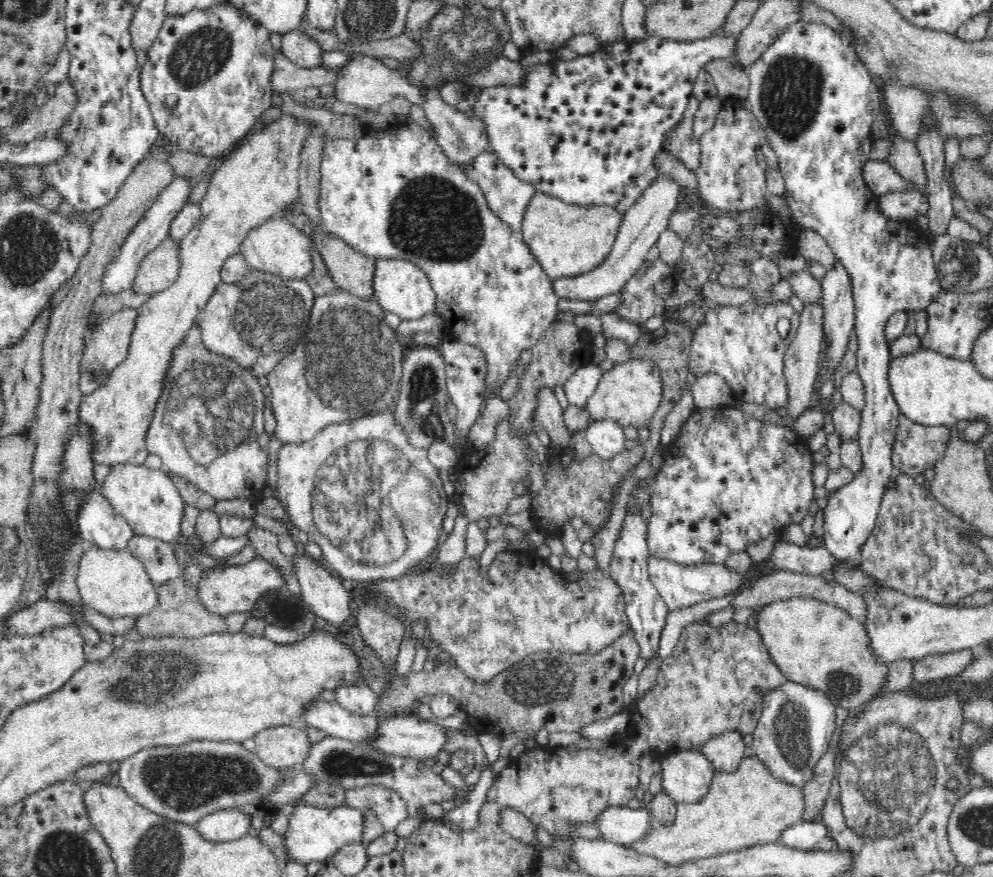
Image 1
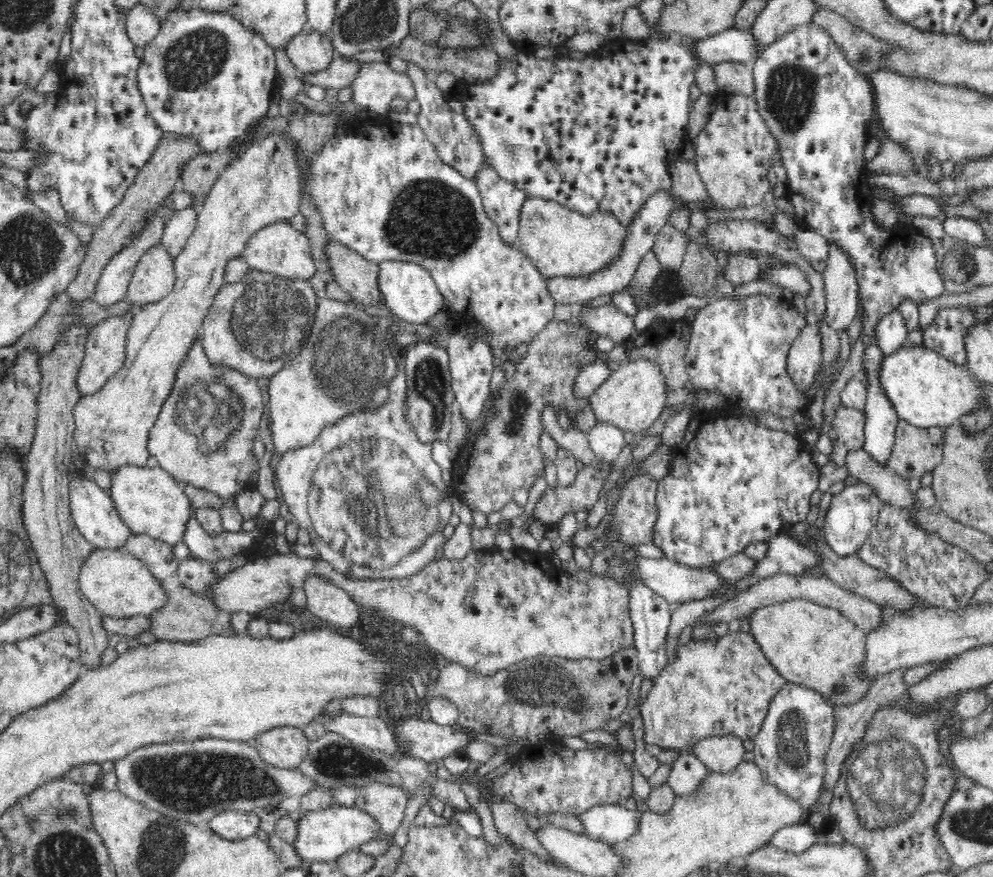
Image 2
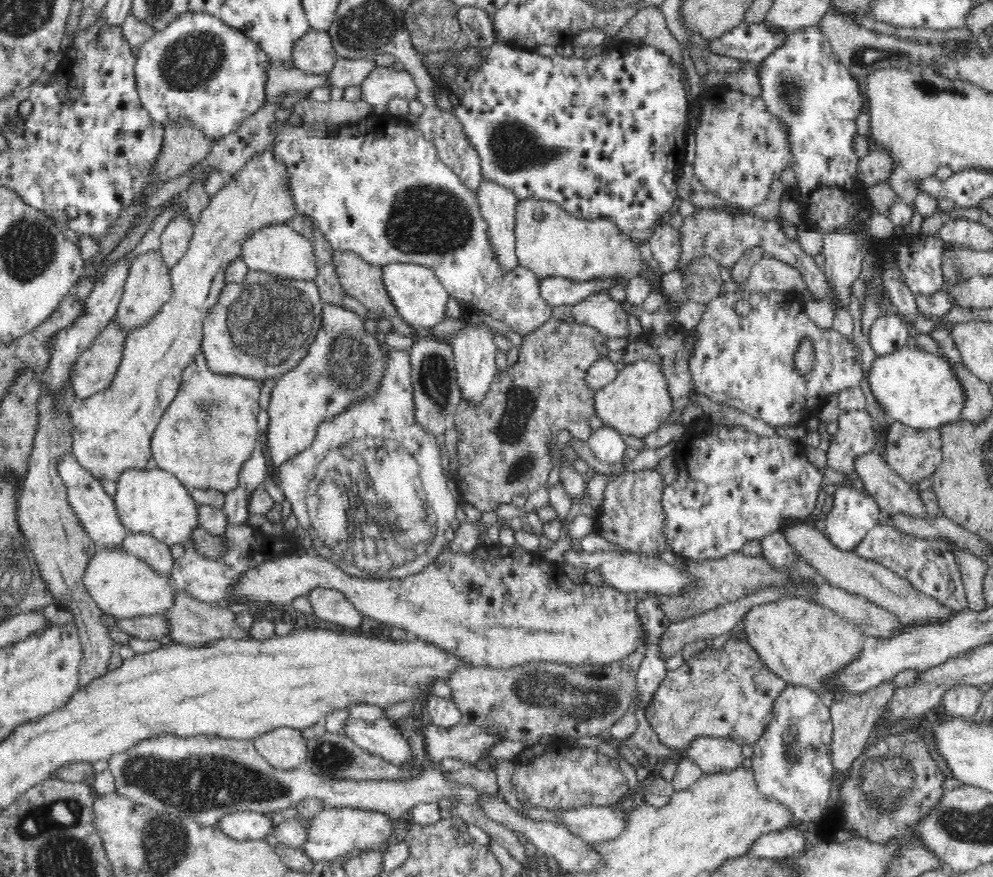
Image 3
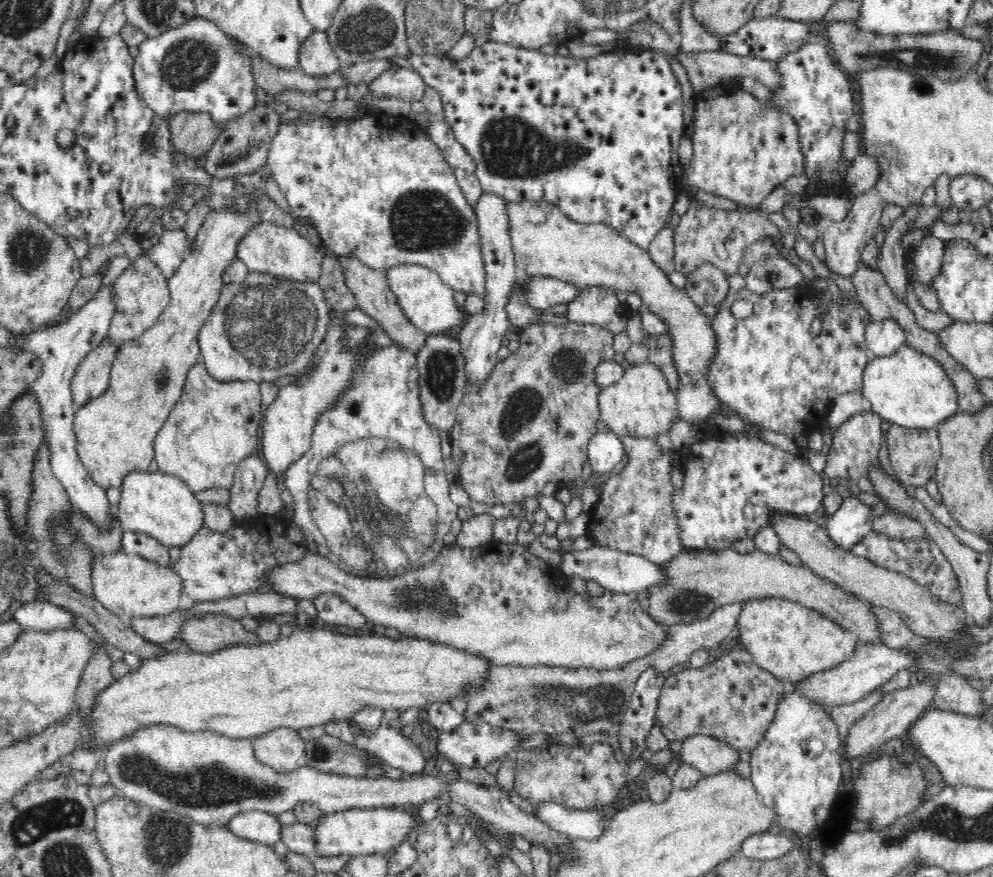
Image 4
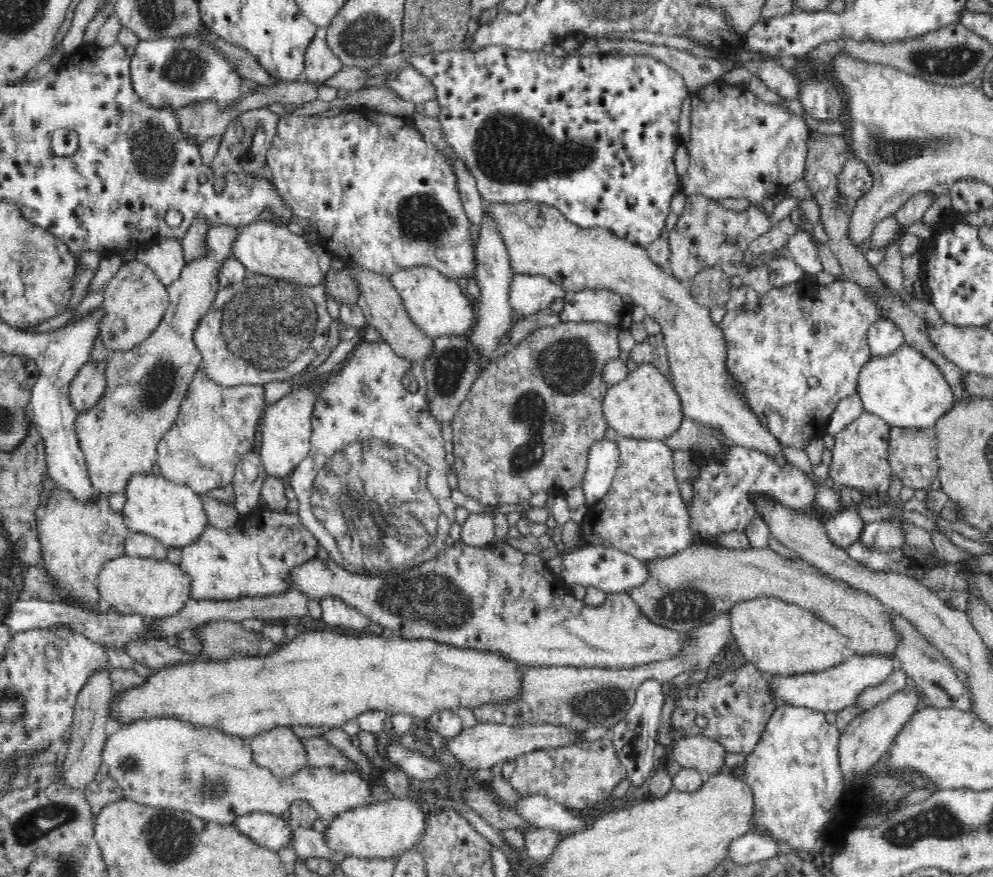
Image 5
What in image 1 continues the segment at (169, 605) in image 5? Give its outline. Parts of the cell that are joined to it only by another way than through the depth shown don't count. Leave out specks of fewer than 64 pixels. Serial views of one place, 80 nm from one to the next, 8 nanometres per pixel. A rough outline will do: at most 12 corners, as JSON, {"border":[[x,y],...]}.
{"border":[[86,545],[75,583],[107,617],[147,615],[156,587],[127,548]]}

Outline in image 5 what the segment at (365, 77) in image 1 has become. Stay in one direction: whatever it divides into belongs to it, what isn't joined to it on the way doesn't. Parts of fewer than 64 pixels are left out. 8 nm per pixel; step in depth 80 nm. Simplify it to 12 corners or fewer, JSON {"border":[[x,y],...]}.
{"border":[[408,65],[383,86],[402,99],[424,104],[436,98],[433,84]]}

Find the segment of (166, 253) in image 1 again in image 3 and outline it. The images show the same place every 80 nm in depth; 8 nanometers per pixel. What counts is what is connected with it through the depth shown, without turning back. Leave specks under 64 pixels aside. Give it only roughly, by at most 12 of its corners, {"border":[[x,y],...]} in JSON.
{"border":[[159,249],[140,254],[117,309],[129,330],[170,300],[171,268]]}

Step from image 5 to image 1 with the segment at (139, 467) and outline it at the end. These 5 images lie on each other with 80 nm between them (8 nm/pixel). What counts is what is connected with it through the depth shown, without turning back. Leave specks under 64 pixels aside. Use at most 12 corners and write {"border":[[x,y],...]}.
{"border":[[283,114],[213,172],[180,273],[83,398],[94,462],[144,464],[171,350],[228,256],[298,196],[314,120]]}

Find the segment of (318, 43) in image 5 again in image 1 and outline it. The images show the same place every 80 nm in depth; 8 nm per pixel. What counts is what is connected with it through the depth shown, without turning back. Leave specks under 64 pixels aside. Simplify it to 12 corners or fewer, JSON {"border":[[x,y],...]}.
{"border":[[298,29],[281,36],[283,54],[297,66],[322,65],[320,46]]}

